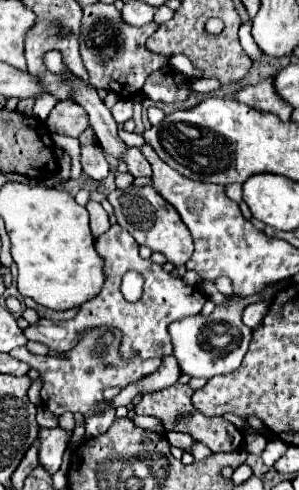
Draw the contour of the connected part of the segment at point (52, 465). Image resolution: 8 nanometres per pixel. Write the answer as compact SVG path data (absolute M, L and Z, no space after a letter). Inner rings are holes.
M41 428L39 430L39 438L41 438L41 450L39 450L39 462L51 472L55 474L61 466L61 458L65 452L65 442L69 440L71 432L63 430L63 428Z

